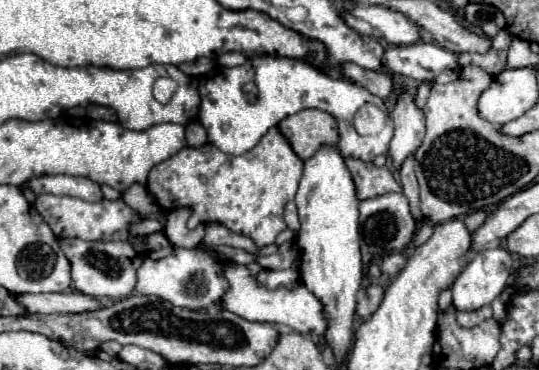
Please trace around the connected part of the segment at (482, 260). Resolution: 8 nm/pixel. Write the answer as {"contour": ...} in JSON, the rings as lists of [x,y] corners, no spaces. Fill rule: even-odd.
{"contour":[[[496,247],[496,249],[476,253],[476,257],[464,267],[464,271],[458,275],[458,279],[452,285],[452,299],[454,299],[456,311],[476,311],[484,305],[490,305],[508,285],[512,271],[514,267],[508,251]]]}

